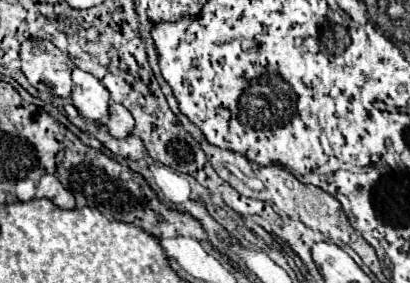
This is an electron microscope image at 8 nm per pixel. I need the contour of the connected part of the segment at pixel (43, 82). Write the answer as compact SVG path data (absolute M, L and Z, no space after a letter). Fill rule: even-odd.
M26 38L20 44L20 60L24 76L38 92L70 98L70 72L74 70L74 62L66 52L48 40Z

